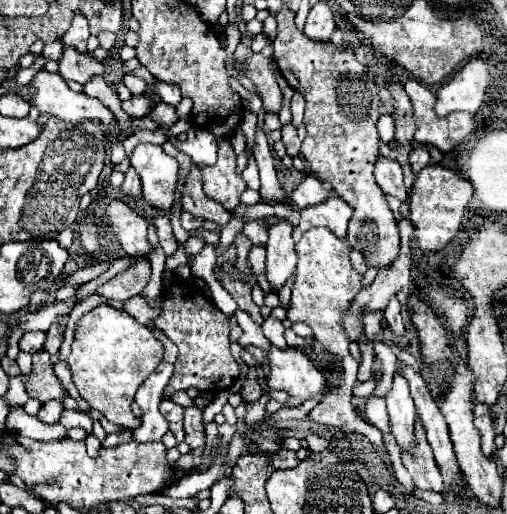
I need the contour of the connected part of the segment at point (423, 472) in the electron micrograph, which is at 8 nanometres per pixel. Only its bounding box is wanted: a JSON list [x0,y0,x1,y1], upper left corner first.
[402,423,444,491]

